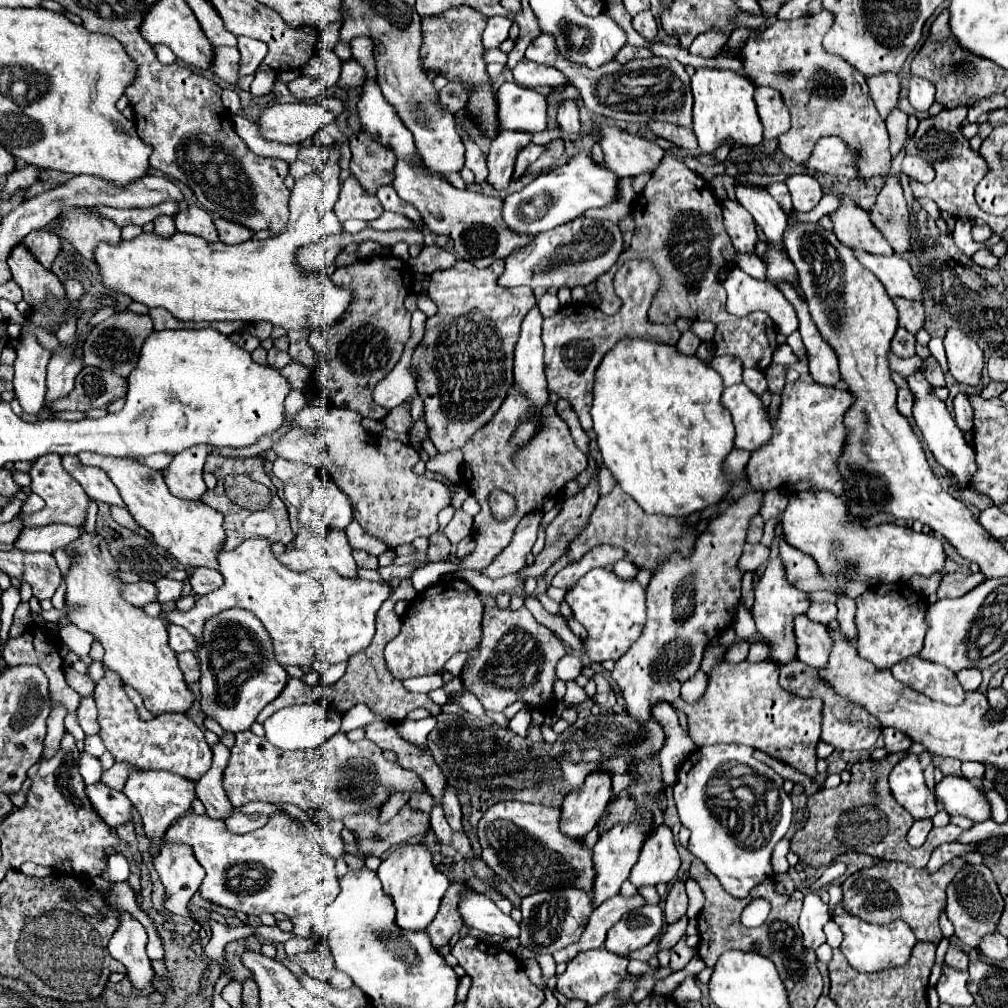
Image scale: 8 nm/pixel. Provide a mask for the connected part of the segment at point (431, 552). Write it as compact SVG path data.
M433 533L429 537L429 549L427 549L427 559L429 561L443 561L449 555L451 543L443 533Z

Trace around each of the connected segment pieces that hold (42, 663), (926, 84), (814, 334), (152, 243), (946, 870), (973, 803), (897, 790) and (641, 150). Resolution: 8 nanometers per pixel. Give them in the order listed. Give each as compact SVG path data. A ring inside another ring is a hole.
M29 627L23 635L5 643L3 659L9 665L25 665L25 663L39 665L49 679L51 703L53 705L63 703L67 711L73 711L79 707L81 697L65 683L57 645L59 643L51 637L49 631L43 631L39 627Z
M913 77L909 87L909 101L917 111L927 111L935 101L935 85L923 77Z
M779 283L777 288L797 311L799 333L801 333L803 343L805 343L807 353L809 353L809 371L811 371L813 379L821 385L835 385L841 379L837 355L833 353L831 345L827 345L827 341L821 337L819 329L815 327L815 323L809 315L807 305L799 299L793 287L788 283Z
M339 147L333 149L329 163L321 171L321 175L311 173L295 181L289 195L287 229L265 241L249 239L239 245L225 245L221 241L209 243L201 237L191 237L185 233L175 233L167 239L155 237L155 233L141 233L139 237L121 241L119 245L99 245L95 257L105 287L125 293L149 309L163 307L181 321L267 321L273 327L283 327L285 331L319 329L323 335L327 335L331 327L343 321L349 305L353 303L353 293L345 287L339 287L329 275L325 275L325 271L303 269L297 263L295 253L305 245L319 243L323 237L343 231L339 219L333 213L333 205L339 195Z
M951 859L939 871L929 873L927 869L909 867L895 861L881 861L875 867L861 869L859 873L847 877L843 887L843 903L847 911L855 917L861 917L867 923L891 923L891 921L905 921L919 941L939 943L943 939L939 927L939 915L945 909L945 889L955 877L955 873L965 865L963 859Z
M943 777L941 783L935 785L935 791L941 797L949 815L963 815L975 823L991 819L991 803L967 779Z
M907 753L899 765L895 765L893 779L889 779L889 789L895 801L907 809L913 819L925 819L937 813L935 795L925 785L917 755Z
M601 125L601 147L605 165L619 177L635 177L641 173L653 173L661 163L665 151L639 135L631 135L617 127Z

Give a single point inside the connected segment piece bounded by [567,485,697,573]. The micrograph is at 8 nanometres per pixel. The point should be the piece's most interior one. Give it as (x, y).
(618, 520)

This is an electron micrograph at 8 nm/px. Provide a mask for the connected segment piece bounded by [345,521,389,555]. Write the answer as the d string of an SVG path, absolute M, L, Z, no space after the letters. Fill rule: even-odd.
M351 521L349 527L345 529L345 533L347 533L347 537L351 539L353 549L363 549L363 551L367 551L367 553L371 553L371 555L381 555L381 553L387 553L387 551L389 551L389 547L387 547L383 541L377 541L375 537L371 537L369 533L365 533L365 531L357 525L357 521Z

